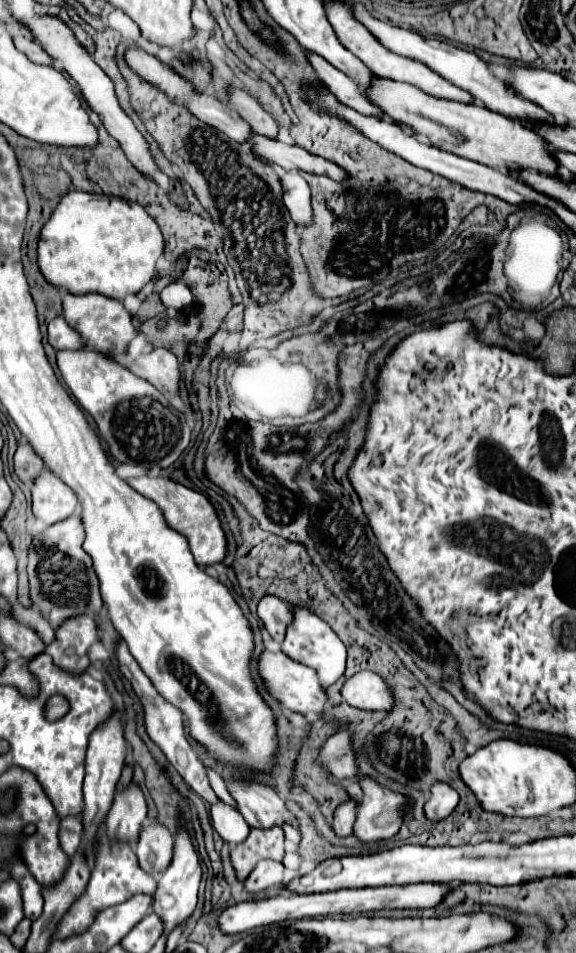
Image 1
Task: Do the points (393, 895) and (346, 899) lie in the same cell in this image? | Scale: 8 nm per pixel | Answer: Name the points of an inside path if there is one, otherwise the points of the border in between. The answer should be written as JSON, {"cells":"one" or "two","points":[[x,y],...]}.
{"cells":"one","points":[[370,895]]}

